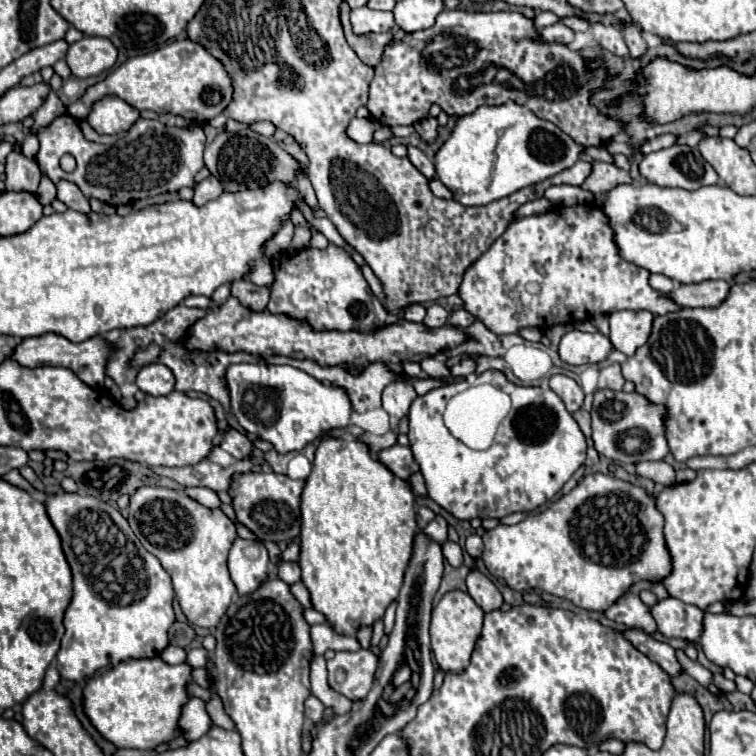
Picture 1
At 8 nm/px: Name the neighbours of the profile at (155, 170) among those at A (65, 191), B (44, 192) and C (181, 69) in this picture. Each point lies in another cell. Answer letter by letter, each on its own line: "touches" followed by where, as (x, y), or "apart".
A: touches (77, 187)
B: touches (49, 179)
C: touches (72, 117)

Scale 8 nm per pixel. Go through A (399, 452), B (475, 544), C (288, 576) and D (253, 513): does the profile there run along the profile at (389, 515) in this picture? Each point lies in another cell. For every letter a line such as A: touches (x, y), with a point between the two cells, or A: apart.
A: touches (389, 468)
B: apart
C: touches (300, 571)
D: touches (300, 509)

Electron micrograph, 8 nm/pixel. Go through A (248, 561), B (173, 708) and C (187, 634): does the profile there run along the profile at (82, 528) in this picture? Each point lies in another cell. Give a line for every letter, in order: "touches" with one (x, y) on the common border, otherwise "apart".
A: apart
B: touches (122, 661)
C: touches (168, 631)

